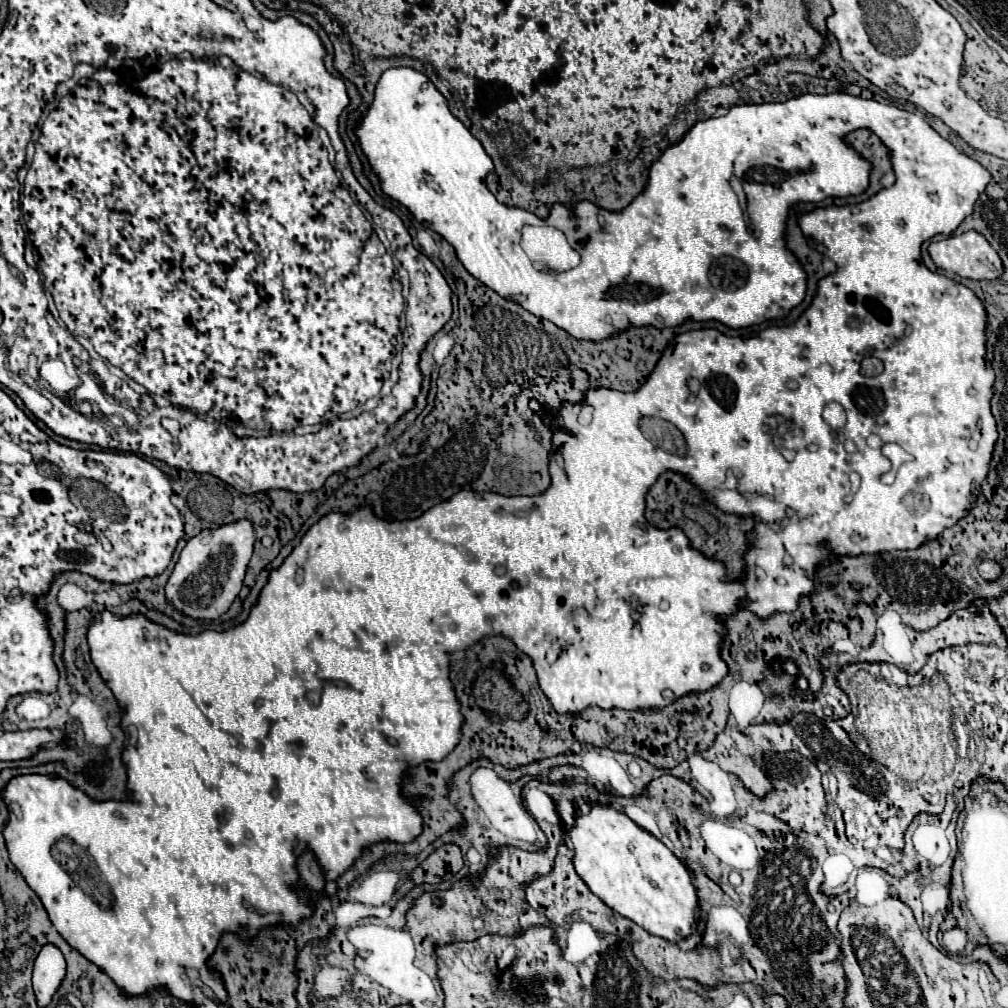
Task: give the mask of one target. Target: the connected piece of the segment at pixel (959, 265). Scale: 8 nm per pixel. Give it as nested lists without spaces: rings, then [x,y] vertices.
[[[977,231],[935,241],[929,245],[929,255],[937,267],[967,279],[997,279],[1003,273],[1001,257]]]

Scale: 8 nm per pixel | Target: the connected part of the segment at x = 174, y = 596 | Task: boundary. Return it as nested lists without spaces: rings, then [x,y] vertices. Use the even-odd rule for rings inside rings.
[[[247,519],[233,525],[223,525],[215,531],[203,531],[197,537],[189,539],[165,585],[165,597],[171,607],[193,619],[221,617],[243,587],[243,577],[253,553],[253,543],[255,531],[251,521]]]

